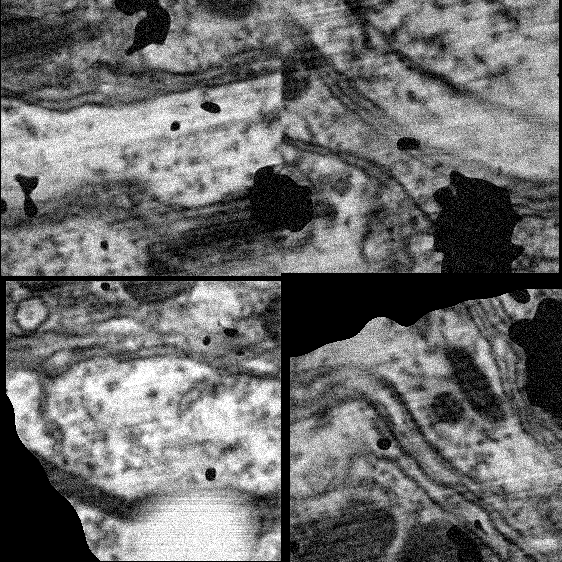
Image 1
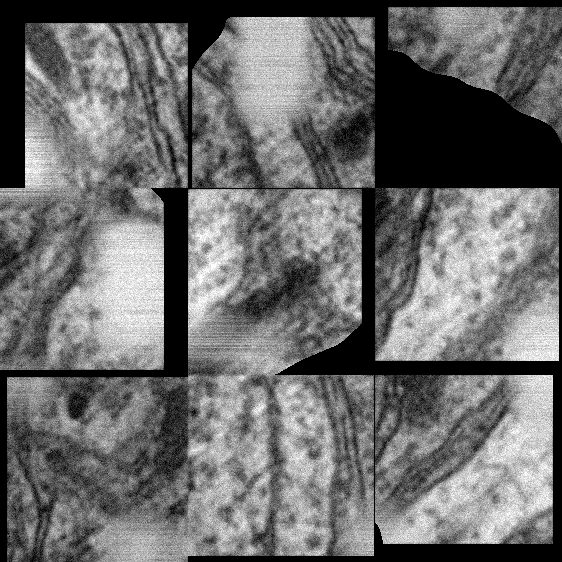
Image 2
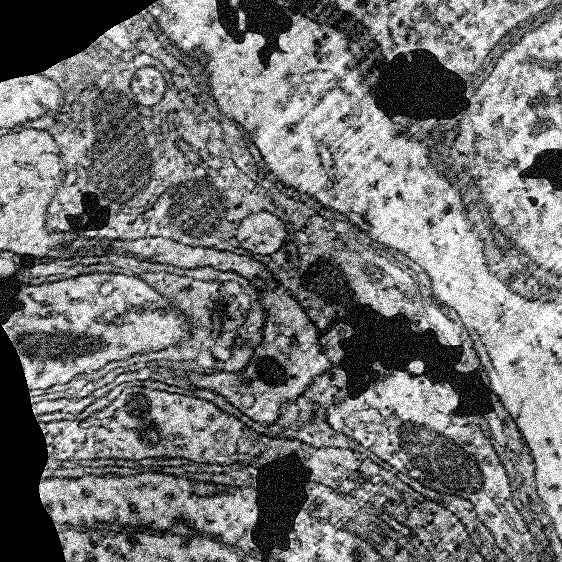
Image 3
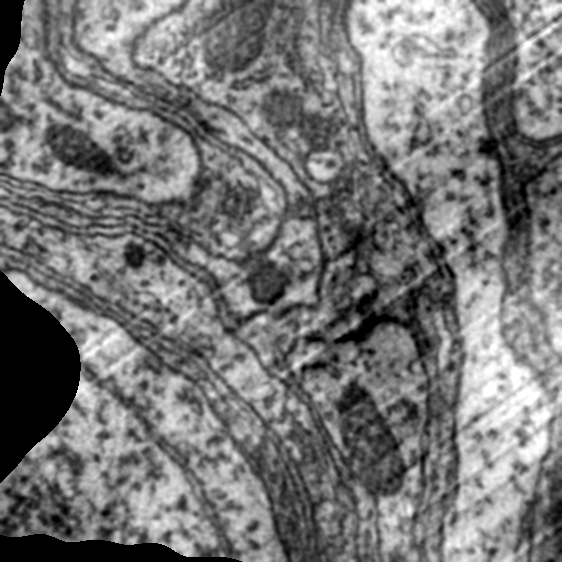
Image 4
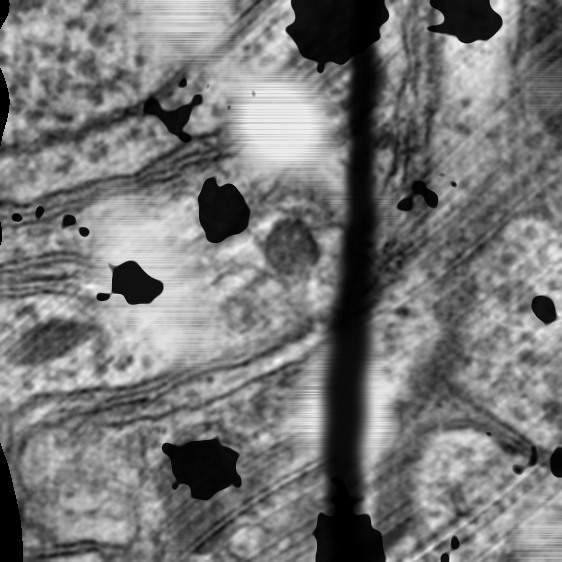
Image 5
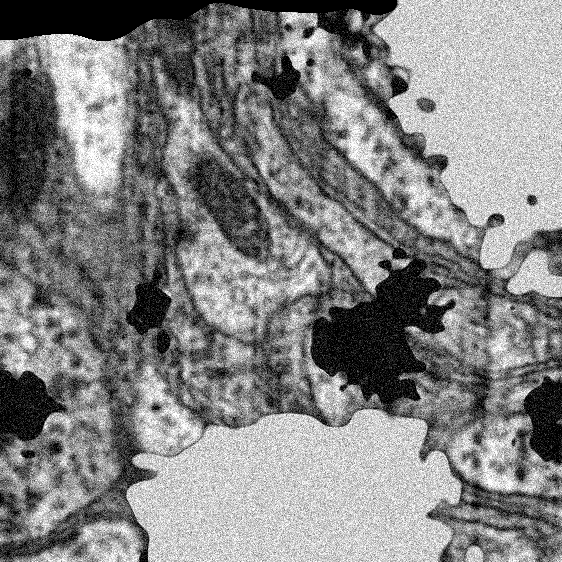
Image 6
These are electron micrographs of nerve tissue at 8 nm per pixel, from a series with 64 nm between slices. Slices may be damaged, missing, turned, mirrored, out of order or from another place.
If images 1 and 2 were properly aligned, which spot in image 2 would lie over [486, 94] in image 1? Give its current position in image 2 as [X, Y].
[268, 491]

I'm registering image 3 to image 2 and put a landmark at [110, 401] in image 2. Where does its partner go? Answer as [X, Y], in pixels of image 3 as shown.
[284, 343]

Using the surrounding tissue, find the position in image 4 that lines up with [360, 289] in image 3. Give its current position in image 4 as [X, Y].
[385, 260]

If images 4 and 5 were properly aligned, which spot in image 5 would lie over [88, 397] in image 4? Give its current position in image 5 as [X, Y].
[119, 93]

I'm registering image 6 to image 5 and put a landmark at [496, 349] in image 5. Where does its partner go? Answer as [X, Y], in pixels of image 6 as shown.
[82, 440]

